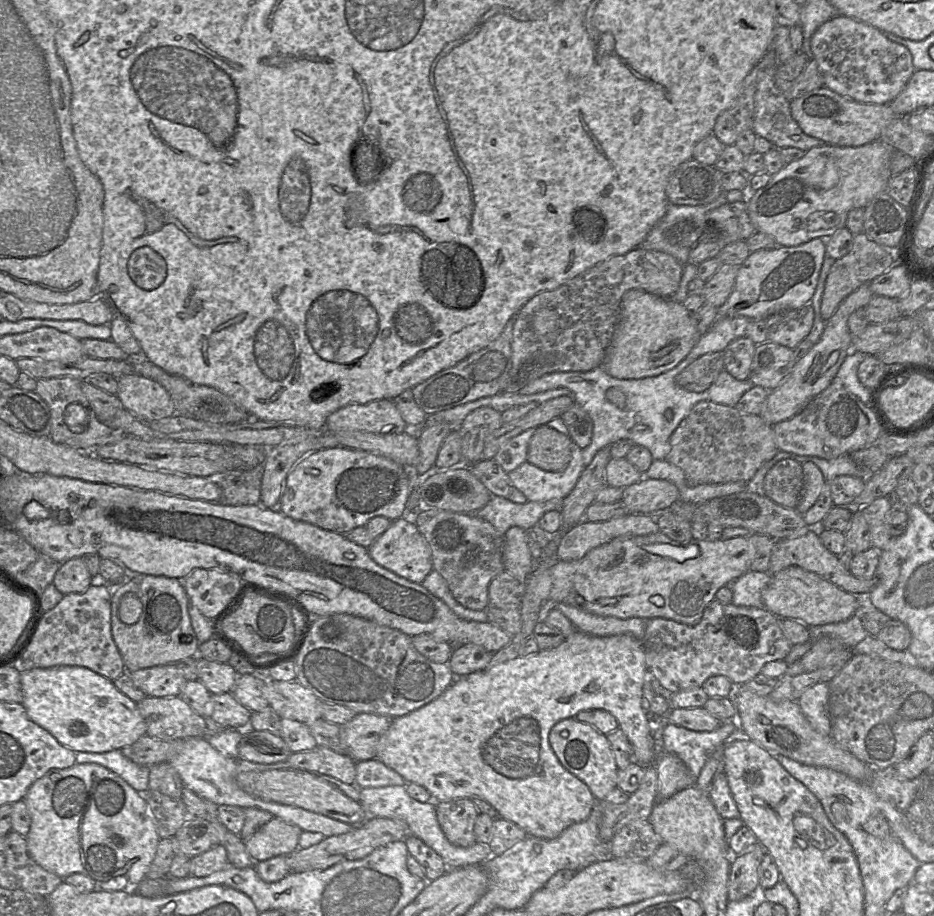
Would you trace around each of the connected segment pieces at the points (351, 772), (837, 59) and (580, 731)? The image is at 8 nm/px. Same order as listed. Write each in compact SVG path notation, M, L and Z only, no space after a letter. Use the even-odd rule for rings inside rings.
M325 746L309 751L291 753L287 760L269 764L271 770L302 770L334 777L346 784L355 784L356 761L347 754L337 753Z
M842 15L822 24L811 38L811 49L824 86L841 96L866 104L890 104L915 69L909 50L888 40L878 29Z
M576 718L563 719L551 729L549 744L562 766L582 780L598 801L618 787L618 767L610 743L595 727Z

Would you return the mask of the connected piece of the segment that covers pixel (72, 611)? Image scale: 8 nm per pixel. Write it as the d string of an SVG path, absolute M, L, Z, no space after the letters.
M94 580L93 584L84 592L64 595L54 608L43 613L33 640L19 664L21 668L80 666L88 668L112 681L125 673L122 657L111 633L111 591L102 580Z

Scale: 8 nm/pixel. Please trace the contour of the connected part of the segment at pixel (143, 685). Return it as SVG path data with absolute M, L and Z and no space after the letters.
M175 664L154 666L129 673L133 683L147 697L179 696L187 682Z

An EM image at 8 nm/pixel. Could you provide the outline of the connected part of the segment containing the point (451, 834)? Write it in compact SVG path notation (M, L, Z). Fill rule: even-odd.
M458 798L434 803L439 825L451 844L470 847L477 842L474 825L480 812L471 799Z

